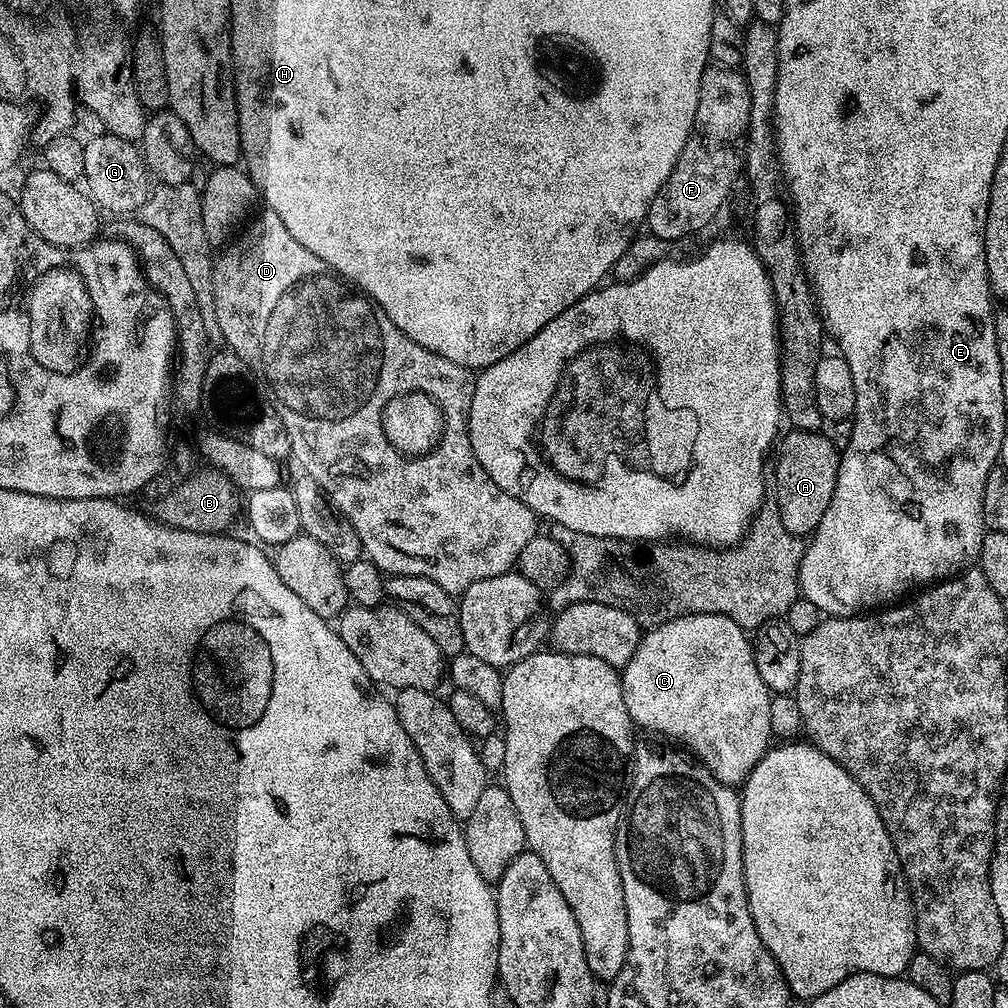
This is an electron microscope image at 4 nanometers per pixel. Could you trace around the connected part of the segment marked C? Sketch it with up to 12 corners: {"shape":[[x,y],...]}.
{"shape":[[686,614],[620,672],[637,729],[722,784],[773,739],[749,633]]}

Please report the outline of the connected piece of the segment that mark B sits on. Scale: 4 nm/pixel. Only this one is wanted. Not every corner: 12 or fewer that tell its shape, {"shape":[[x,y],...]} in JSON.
{"shape":[[215,470],[181,479],[150,512],[168,528],[224,534],[238,489]]}

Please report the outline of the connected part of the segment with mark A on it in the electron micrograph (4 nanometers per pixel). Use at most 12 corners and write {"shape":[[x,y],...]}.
{"shape":[[823,431],[779,437],[774,499],[782,526],[811,537],[838,482]]}

